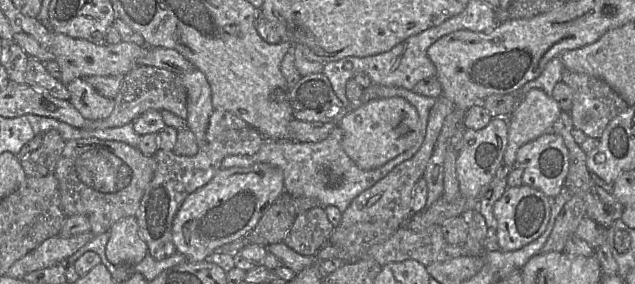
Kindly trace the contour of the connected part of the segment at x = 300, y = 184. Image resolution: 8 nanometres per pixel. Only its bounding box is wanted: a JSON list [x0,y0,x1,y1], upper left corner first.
[222,84,436,212]

